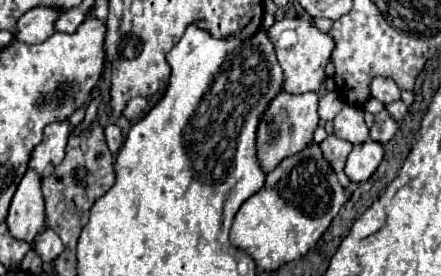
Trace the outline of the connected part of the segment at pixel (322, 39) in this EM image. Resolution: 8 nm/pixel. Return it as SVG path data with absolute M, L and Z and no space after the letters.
M295 18L295 20L275 22L269 28L269 36L275 44L275 54L277 54L277 60L279 60L281 68L283 68L283 74L285 74L283 90L291 92L291 94L317 92L327 78L325 76L325 66L331 60L331 54L335 50L335 42L333 42L331 34L321 32L311 20Z

